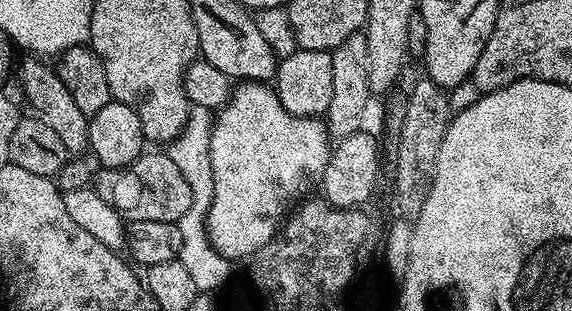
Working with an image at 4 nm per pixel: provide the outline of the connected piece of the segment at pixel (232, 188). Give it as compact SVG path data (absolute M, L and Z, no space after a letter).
M242 82L213 117L210 126L210 157L214 193L206 211L206 235L221 256L253 257L278 235L288 213L319 187L330 161L332 137L325 123L313 116L294 116L281 104L275 89L266 82Z

